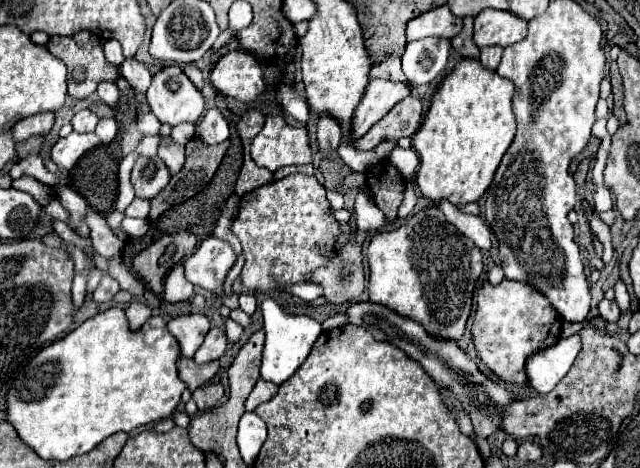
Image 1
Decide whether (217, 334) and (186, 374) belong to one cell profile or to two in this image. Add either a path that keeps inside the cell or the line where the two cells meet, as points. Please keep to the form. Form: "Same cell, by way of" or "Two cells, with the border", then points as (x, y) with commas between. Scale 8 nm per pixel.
Two cells, with the border (193, 358), (197, 364), (206, 364), (215, 360), (220, 360)

